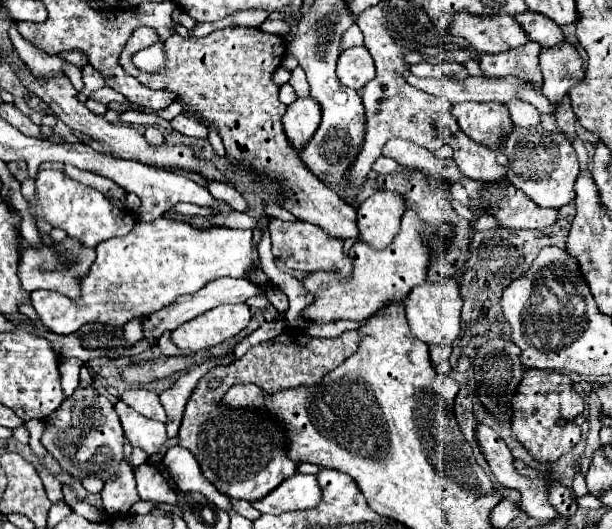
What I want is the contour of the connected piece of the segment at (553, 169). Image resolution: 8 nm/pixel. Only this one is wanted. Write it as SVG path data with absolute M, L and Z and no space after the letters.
M514 128L504 144L504 154L508 156L506 178L518 186L526 196L530 196L542 208L560 208L574 200L574 182L578 176L578 158L572 144L560 132Z

